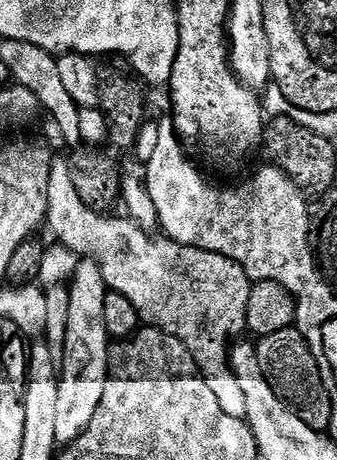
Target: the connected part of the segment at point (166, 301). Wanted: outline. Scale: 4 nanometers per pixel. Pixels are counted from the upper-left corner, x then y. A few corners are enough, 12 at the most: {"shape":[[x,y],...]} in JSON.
{"shape":[[50,167],[53,239],[177,337],[246,420],[227,341],[253,281],[223,254],[89,209]]}

